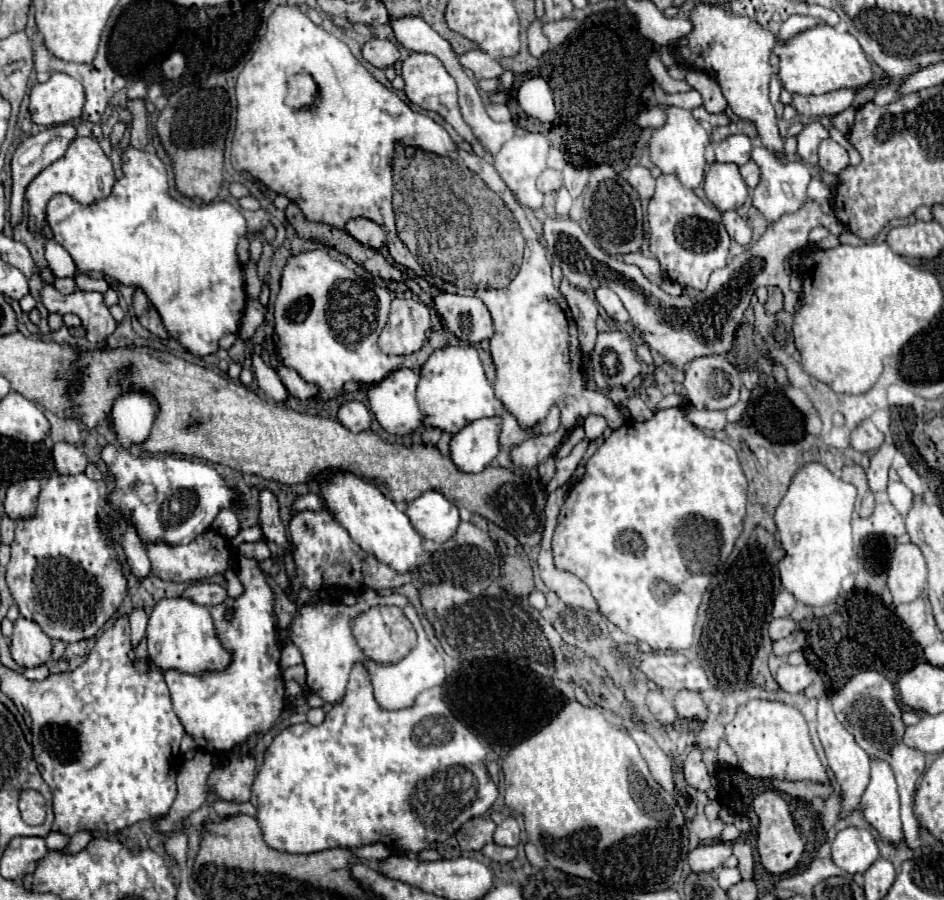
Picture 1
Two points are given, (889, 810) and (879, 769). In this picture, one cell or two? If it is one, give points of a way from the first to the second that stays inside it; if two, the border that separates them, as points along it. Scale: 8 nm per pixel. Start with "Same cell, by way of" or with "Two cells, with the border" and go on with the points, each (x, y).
Same cell, by way of (894, 811)

